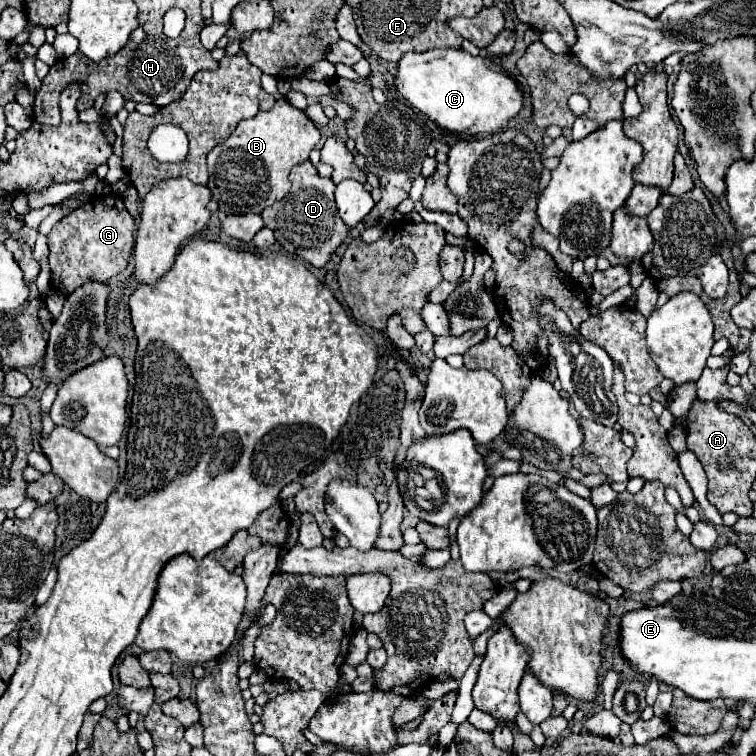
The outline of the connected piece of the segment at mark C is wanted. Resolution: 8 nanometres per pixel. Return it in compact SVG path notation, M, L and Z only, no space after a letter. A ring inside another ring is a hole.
M462 49L404 53L394 73L396 91L430 121L452 133L498 133L522 109L522 91L492 59L472 57Z

